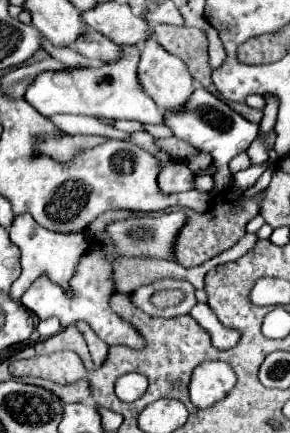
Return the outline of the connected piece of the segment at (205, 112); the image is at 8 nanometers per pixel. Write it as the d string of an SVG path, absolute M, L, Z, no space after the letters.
M203 88L193 92L193 98L189 98L189 106L185 108L185 114L167 114L165 118L167 118L167 126L173 130L173 134L179 140L189 142L191 146L195 146L195 140L197 140L195 148L213 156L213 160L217 164L217 174L213 174L213 178L215 178L213 190L217 190L217 192L229 188L229 182L231 182L229 162L231 162L231 158L245 152L249 148L249 144L257 138L257 132L259 132L257 124L245 120L235 110L231 110L223 100L215 98L211 92L207 92Z

